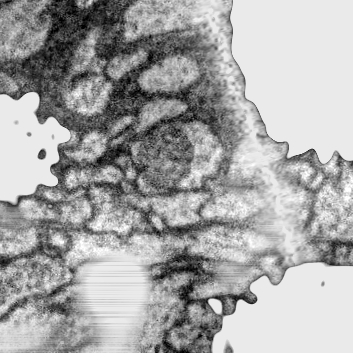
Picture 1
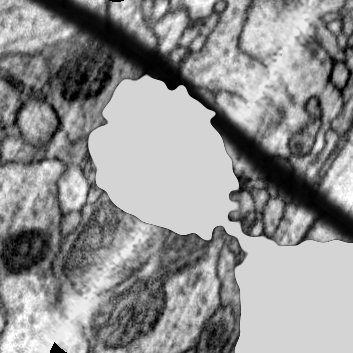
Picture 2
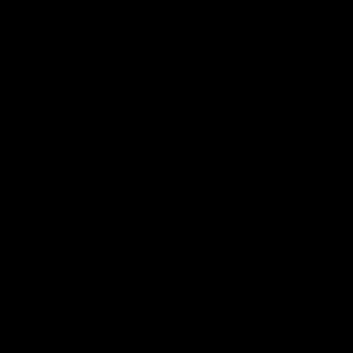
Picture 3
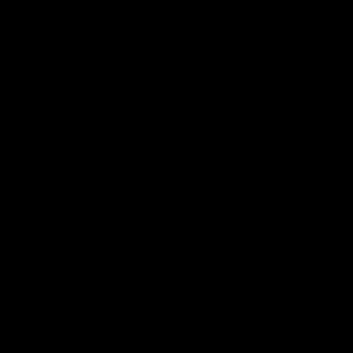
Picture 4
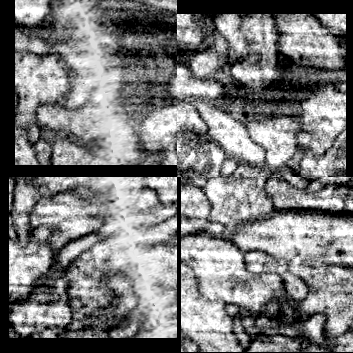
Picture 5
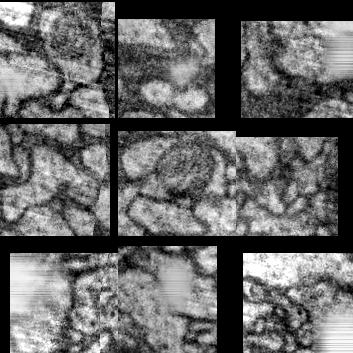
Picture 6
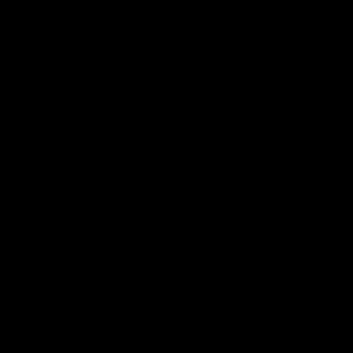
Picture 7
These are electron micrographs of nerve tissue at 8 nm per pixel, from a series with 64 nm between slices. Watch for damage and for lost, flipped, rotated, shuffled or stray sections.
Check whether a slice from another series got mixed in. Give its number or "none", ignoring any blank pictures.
2

